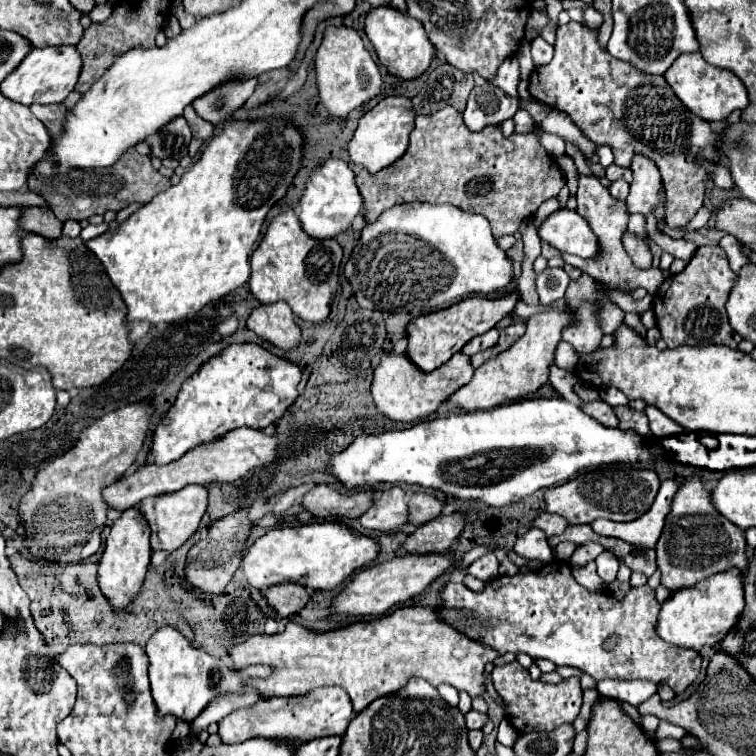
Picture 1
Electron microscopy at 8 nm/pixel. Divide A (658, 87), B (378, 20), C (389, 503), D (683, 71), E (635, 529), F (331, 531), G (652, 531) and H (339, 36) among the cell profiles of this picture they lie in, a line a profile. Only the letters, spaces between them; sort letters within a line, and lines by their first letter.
A
B
C
D
E G
F
H

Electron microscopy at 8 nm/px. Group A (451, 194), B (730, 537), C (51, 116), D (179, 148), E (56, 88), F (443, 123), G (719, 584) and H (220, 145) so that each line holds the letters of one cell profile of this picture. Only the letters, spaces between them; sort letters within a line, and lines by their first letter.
A F
B
C
D
E
G
H

